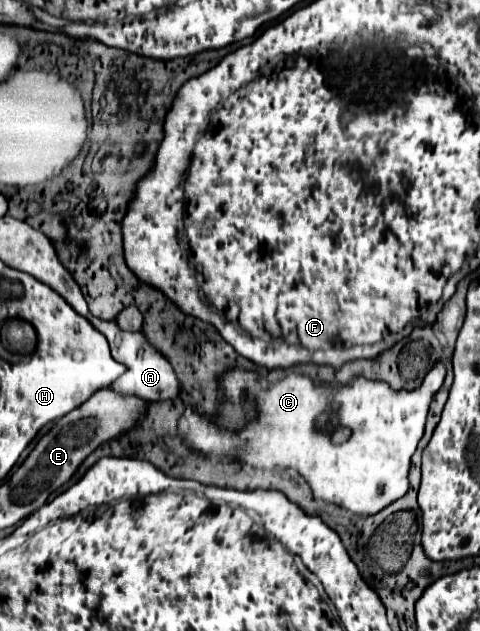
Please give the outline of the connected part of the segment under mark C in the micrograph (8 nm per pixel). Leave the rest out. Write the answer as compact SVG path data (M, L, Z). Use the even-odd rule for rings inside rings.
M437 362L421 388L411 392L395 392L385 382L371 382L365 378L359 378L345 387L315 385L305 375L289 373L279 382L271 383L256 372L231 368L221 376L225 398L229 402L239 402L239 396L246 394L255 406L257 420L251 422L243 432L235 434L221 430L211 416L191 414L181 418L179 436L189 440L189 446L217 460L237 458L251 464L254 469L262 470L295 468L301 476L305 476L315 496L339 504L351 512L375 514L393 500L401 498L409 488L407 472L411 456L423 436L431 398L441 388L445 372L445 364ZM327 392L329 398L325 398ZM331 404L341 406L339 420L353 430L353 436L345 444L331 444L331 430L319 434L313 428L317 406L319 410L325 410Z

